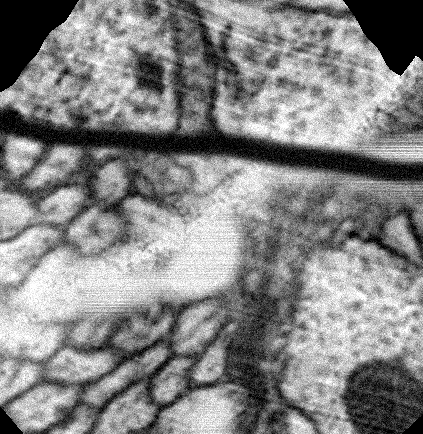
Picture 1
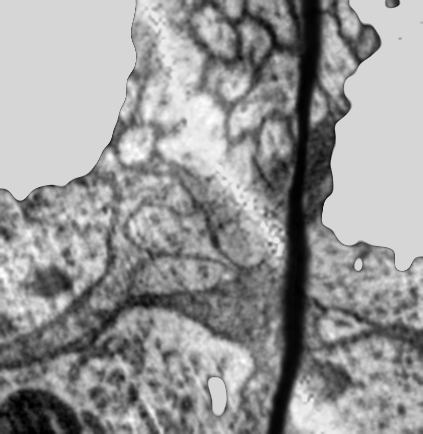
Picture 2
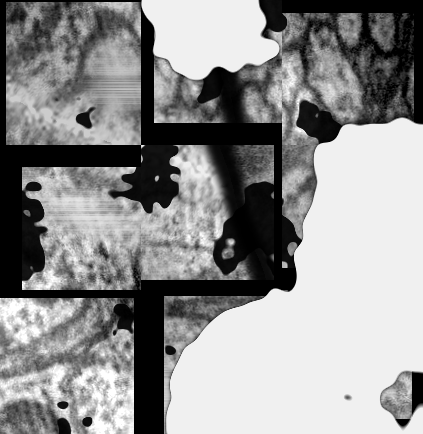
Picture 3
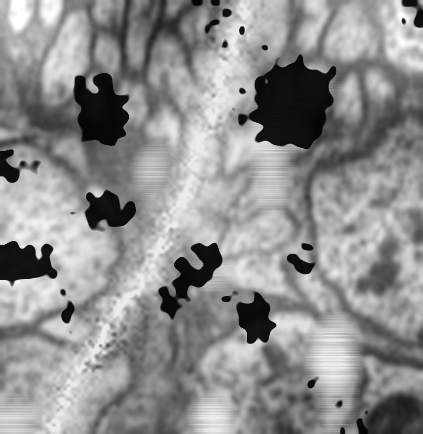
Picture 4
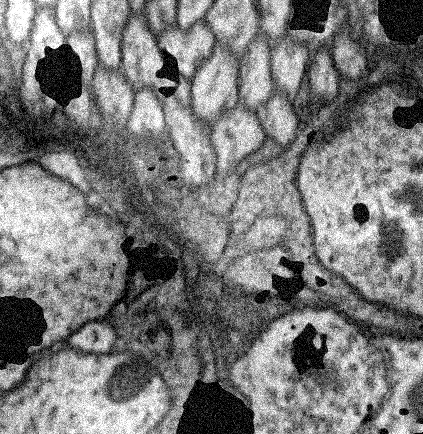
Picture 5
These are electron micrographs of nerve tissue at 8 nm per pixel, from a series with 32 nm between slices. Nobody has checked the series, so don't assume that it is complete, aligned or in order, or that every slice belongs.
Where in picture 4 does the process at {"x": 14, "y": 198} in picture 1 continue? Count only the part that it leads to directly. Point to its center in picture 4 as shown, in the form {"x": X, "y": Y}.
{"x": 351, "y": 38}

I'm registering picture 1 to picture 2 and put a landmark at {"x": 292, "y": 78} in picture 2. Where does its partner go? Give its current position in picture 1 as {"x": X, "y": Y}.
{"x": 141, "y": 340}

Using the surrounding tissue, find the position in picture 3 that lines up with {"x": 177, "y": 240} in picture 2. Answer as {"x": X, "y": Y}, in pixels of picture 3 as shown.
{"x": 176, "y": 229}

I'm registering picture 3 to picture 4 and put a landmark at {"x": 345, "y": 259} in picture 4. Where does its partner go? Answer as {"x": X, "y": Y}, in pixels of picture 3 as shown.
{"x": 109, "y": 282}

